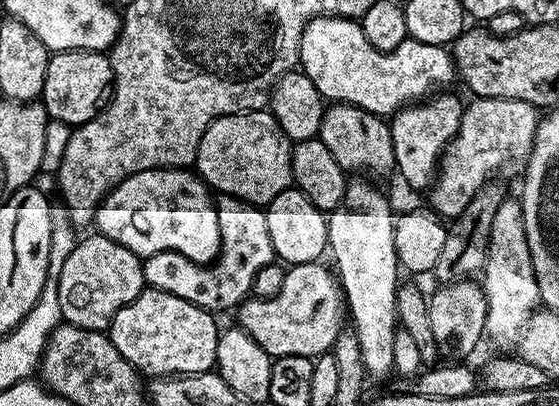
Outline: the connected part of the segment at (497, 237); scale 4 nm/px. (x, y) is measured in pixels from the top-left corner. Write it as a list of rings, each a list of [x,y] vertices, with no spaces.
[[[507,197],[492,220],[492,236],[480,285],[486,292],[488,304],[485,337],[491,338],[498,346],[505,342],[517,343],[522,336],[522,329],[540,306],[538,281],[532,268],[532,252],[528,248],[528,236],[524,232],[524,212],[517,197]]]

